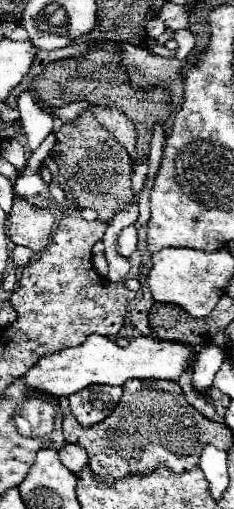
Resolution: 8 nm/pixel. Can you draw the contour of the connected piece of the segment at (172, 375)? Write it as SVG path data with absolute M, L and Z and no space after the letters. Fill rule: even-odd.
M90 334L82 346L76 348L62 348L60 352L48 354L40 358L40 362L28 370L24 380L28 386L36 390L44 390L54 396L70 396L80 392L82 388L90 384L110 384L110 386L122 386L130 378L164 378L164 380L178 380L184 368L194 362L196 356L186 344L180 342L156 342L152 338L140 336L132 338L128 346L118 346L106 336Z

